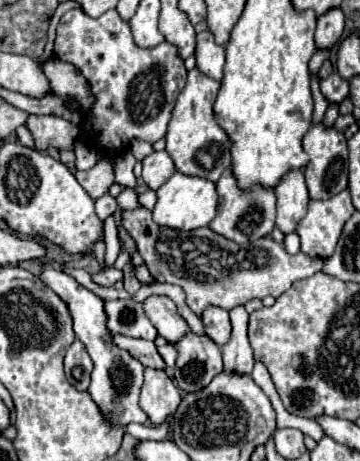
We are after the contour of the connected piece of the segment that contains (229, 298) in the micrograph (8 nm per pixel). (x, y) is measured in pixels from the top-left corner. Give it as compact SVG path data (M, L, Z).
M146 208L124 210L122 226L134 238L136 248L154 280L180 286L186 294L186 304L198 316L204 306L220 306L224 310L230 310L232 306L246 304L252 298L278 298L292 286L292 282L310 278L324 266L324 260L318 256L308 256L304 252L288 254L286 248L274 242L270 236L258 238L244 246L220 238L210 228L190 232L164 230L162 226L156 226L152 222L152 214Z

